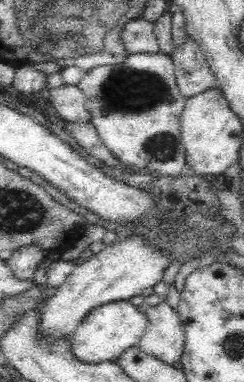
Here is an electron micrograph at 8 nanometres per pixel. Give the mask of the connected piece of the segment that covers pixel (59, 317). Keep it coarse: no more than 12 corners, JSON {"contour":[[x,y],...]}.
{"contour":[[139,236],[79,262],[41,306],[47,341],[94,308],[138,301],[169,256]]}

